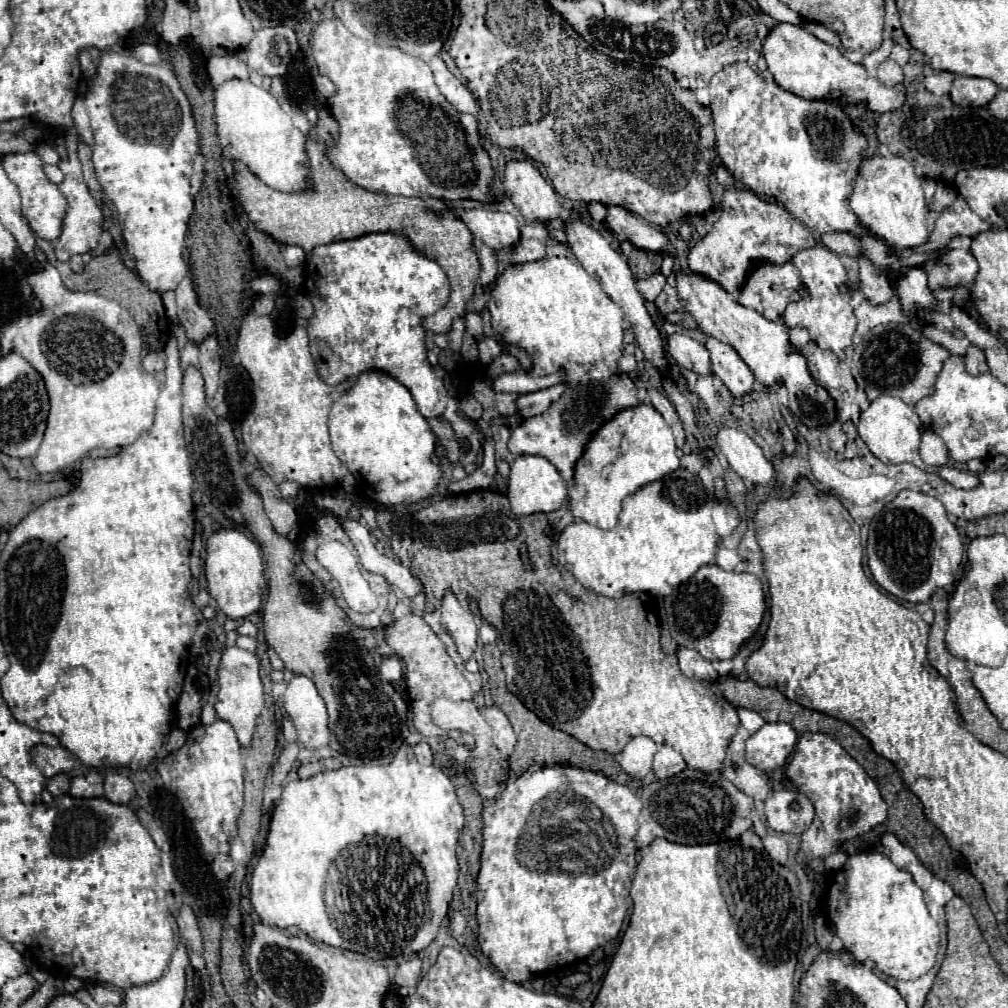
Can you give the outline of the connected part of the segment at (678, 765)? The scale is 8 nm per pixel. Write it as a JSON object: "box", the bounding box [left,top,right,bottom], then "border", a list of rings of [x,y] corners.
{"box":[652,746,686,778],"border":[[[660,746],[656,756],[654,756],[654,764],[652,764],[652,772],[658,778],[670,778],[678,772],[682,772],[686,768],[684,758],[670,746]]]}

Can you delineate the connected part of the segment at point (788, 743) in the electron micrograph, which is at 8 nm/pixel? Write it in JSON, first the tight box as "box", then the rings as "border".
{"box":[746,722,798,772],"border":[[[766,722],[746,740],[748,764],[764,772],[776,770],[788,762],[798,742],[796,730],[786,722]]]}

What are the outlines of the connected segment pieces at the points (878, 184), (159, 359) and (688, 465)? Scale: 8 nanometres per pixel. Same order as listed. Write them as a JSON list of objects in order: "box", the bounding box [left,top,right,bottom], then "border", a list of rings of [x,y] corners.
[{"box":[848,156,930,250],"border":[[[866,156],[860,164],[860,174],[854,184],[854,192],[848,200],[858,220],[868,226],[872,234],[884,238],[898,250],[922,246],[930,236],[924,224],[926,204],[922,180],[914,174],[912,164],[902,156]]]},{"box":[142,352,166,372],"border":[[[148,352],[148,354],[144,356],[142,366],[144,366],[146,372],[162,372],[164,366],[166,366],[166,356],[164,356],[164,352]]]},{"box":[680,452,702,472],"border":[[[692,452],[692,454],[684,454],[682,458],[680,458],[680,462],[682,462],[682,468],[686,468],[686,470],[690,470],[690,472],[698,472],[700,470],[700,466],[702,466],[702,460],[700,460],[700,456],[696,454],[696,452]]]}]

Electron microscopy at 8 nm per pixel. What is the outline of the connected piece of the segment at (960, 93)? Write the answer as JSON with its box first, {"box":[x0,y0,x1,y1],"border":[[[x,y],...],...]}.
{"box":[950,76,998,106],"border":[[[956,76],[952,82],[950,98],[960,106],[986,106],[996,96],[998,86],[986,78],[966,78]]]}

